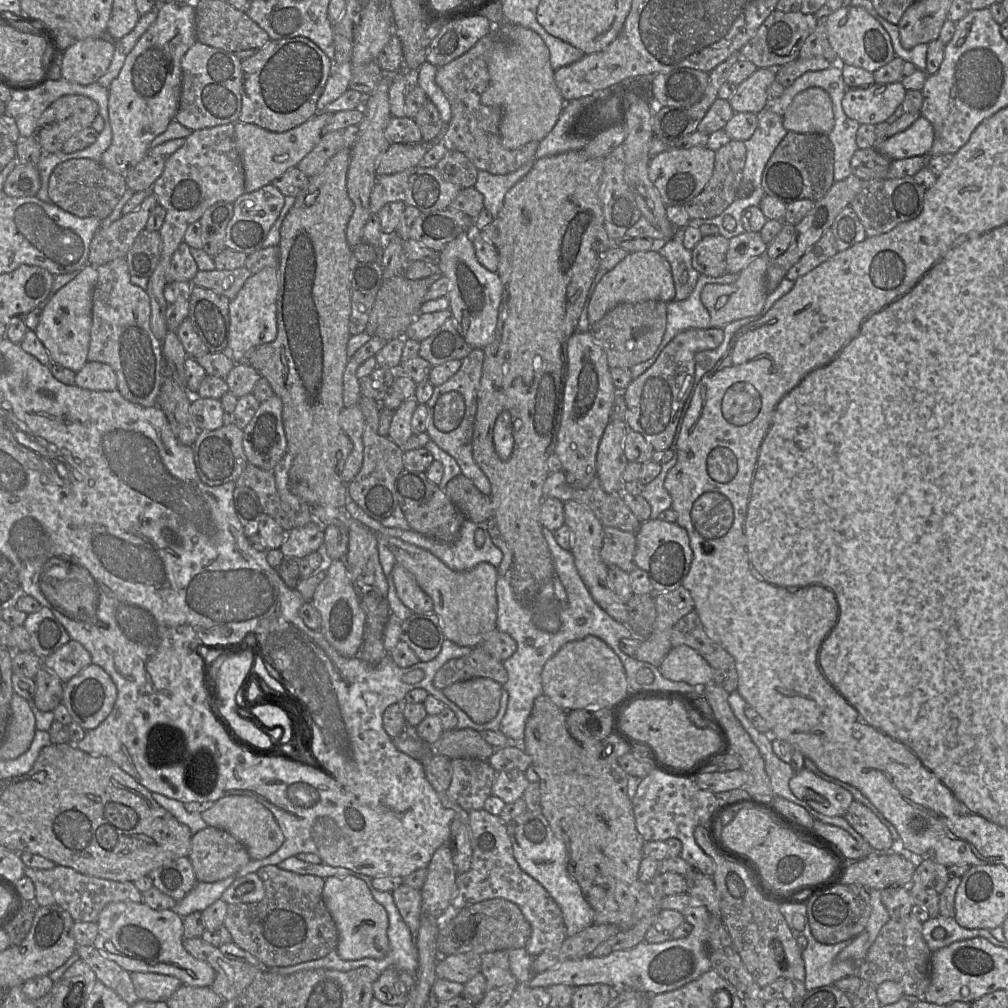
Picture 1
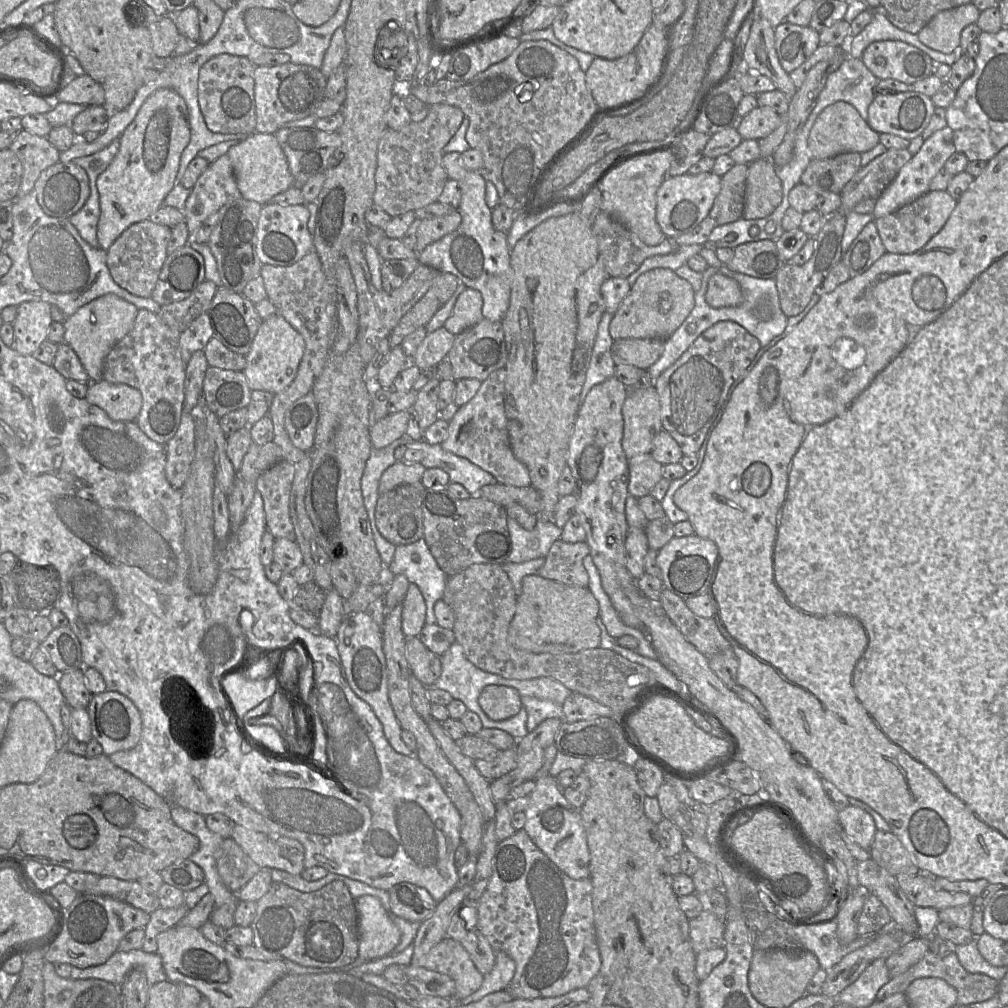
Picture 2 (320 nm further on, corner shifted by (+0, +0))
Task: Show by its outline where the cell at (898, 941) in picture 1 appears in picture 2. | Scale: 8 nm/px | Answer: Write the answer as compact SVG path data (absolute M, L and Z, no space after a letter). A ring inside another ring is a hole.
M928 951L924 957L909 968L906 972L891 977L887 984L885 984L878 992L876 1000L883 1000L896 993L904 993L908 986L919 978L940 978L945 980L949 985L954 987L957 991L957 1005L966 1006L972 1003L979 1003L990 1000L997 996L999 991L999 982L984 974L975 974L968 972L959 962L956 953L949 953L944 957Z

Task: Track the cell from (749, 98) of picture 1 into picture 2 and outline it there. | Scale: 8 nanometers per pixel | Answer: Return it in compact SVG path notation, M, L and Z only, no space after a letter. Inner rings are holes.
M758 106L742 117L738 132L742 139L762 140L768 137L781 123L782 116L767 106Z

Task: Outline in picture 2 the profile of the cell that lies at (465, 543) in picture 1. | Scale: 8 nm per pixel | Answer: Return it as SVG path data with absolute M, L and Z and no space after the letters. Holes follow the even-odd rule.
M508 517L507 526L512 542L508 562L523 563L536 558L545 558L557 540L560 540L562 528L553 521L538 521L536 527L528 531L516 520Z

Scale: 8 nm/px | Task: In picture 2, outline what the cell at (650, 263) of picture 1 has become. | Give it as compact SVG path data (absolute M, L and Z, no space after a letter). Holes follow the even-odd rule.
M655 268L636 278L630 291L618 309L612 314L609 333L613 340L624 338L661 338L667 339L682 325L695 305L694 290L691 284L669 268Z

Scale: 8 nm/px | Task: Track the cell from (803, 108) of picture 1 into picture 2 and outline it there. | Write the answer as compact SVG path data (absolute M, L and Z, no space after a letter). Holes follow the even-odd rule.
M844 101L827 106L816 118L808 137L812 159L827 159L848 152L863 153L878 143L879 134L872 130L851 104Z

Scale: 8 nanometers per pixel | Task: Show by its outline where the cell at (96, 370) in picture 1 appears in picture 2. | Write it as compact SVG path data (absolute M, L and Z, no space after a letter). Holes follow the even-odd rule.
M105 379L89 384L85 399L100 407L115 421L136 422L143 404L141 393L137 389Z

